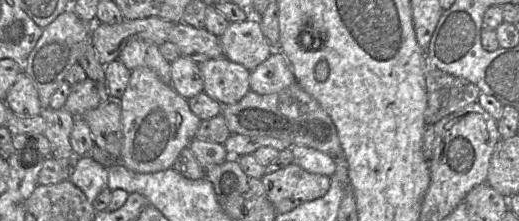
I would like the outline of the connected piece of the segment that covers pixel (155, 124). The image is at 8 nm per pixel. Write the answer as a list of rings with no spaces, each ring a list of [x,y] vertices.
[[[148,67],[132,70],[119,104],[123,130],[119,162],[133,172],[156,173],[172,168],[180,152],[196,138],[200,127],[201,120],[191,111],[188,100]]]

